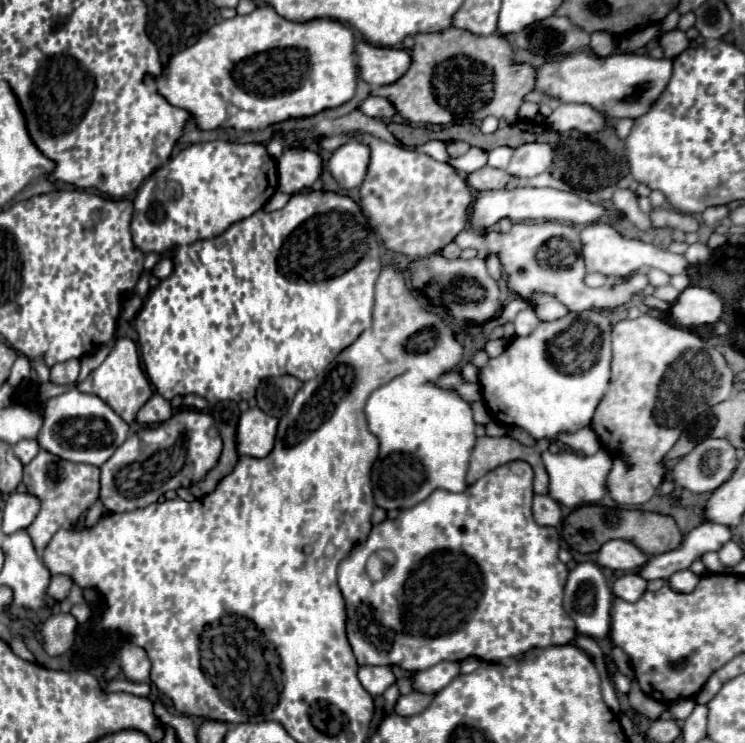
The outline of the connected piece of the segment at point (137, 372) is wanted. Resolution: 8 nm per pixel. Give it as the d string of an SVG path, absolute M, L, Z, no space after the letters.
M116 338L116 344L110 350L110 354L106 356L106 360L96 370L92 370L84 382L78 384L78 390L100 396L128 424L136 418L138 410L146 404L146 400L154 394L146 374L142 372L136 344L130 338Z

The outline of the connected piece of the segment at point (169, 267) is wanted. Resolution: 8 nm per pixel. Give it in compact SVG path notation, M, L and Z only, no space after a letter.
M166 256L166 258L162 258L156 266L154 266L154 270L152 270L158 278L168 278L172 272L174 272L174 264L172 264L172 260Z

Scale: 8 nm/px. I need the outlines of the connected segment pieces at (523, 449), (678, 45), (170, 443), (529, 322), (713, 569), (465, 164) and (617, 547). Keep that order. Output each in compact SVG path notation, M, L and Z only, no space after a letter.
M482 436L476 440L466 482L474 484L486 472L490 472L490 470L494 470L506 462L526 460L536 472L534 492L536 494L548 494L548 474L546 474L546 468L542 464L542 458L540 458L542 452L548 450L548 446L550 446L548 440L540 440L540 442L536 442L536 446L528 448L510 436L500 436L500 438Z
M672 30L660 38L660 44L664 48L666 58L676 58L690 46L690 40L686 38L686 34L682 30Z
M180 408L162 424L140 428L118 446L114 456L100 468L100 500L110 512L132 512L154 504L168 490L190 488L204 480L222 454L222 438L208 412Z
M522 310L522 312L518 312L514 324L516 324L516 334L518 336L528 336L528 334L532 334L536 330L540 320L538 320L534 310Z
M708 552L705 557L700 558L704 562L706 569L711 573L724 573L725 567L720 562L717 552Z
M470 148L464 156L458 156L458 158L450 158L448 164L454 166L458 172L464 172L464 174L472 174L476 170L480 170L482 166L486 166L486 160L488 160L488 154L480 148Z
M608 540L596 554L596 564L608 570L632 572L644 562L648 562L648 556L644 556L644 552L640 552L634 544L628 544L626 540Z

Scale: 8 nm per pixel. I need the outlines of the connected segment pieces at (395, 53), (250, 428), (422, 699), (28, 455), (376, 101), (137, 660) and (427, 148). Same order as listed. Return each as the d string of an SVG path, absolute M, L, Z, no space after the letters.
M358 42L358 72L370 86L388 86L406 74L410 68L410 54L396 48L380 48L366 42Z
M248 408L238 422L238 452L242 456L264 458L274 448L278 420L260 408Z
M410 692L406 696L400 696L398 698L398 704L396 704L396 712L400 716L414 716L414 714L420 714L430 702L432 702L434 694L422 694L422 692Z
M20 440L18 444L14 444L14 454L20 458L22 464L28 464L36 454L40 452L40 446L36 440Z
M370 96L362 102L360 110L368 116L376 116L376 118L392 118L396 116L396 108L394 104L388 100L388 98L382 98L382 96Z
M127 642L120 650L120 666L128 680L132 682L148 682L150 678L150 658L144 648Z
M431 140L418 148L418 151L428 154L428 156L441 161L447 162L447 151L445 143L439 140Z

